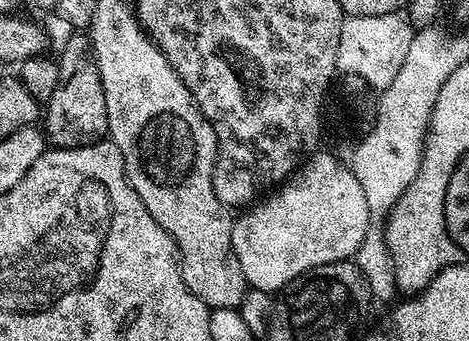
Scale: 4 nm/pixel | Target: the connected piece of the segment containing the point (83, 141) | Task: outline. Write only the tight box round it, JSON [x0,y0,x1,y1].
[44,32,110,150]

